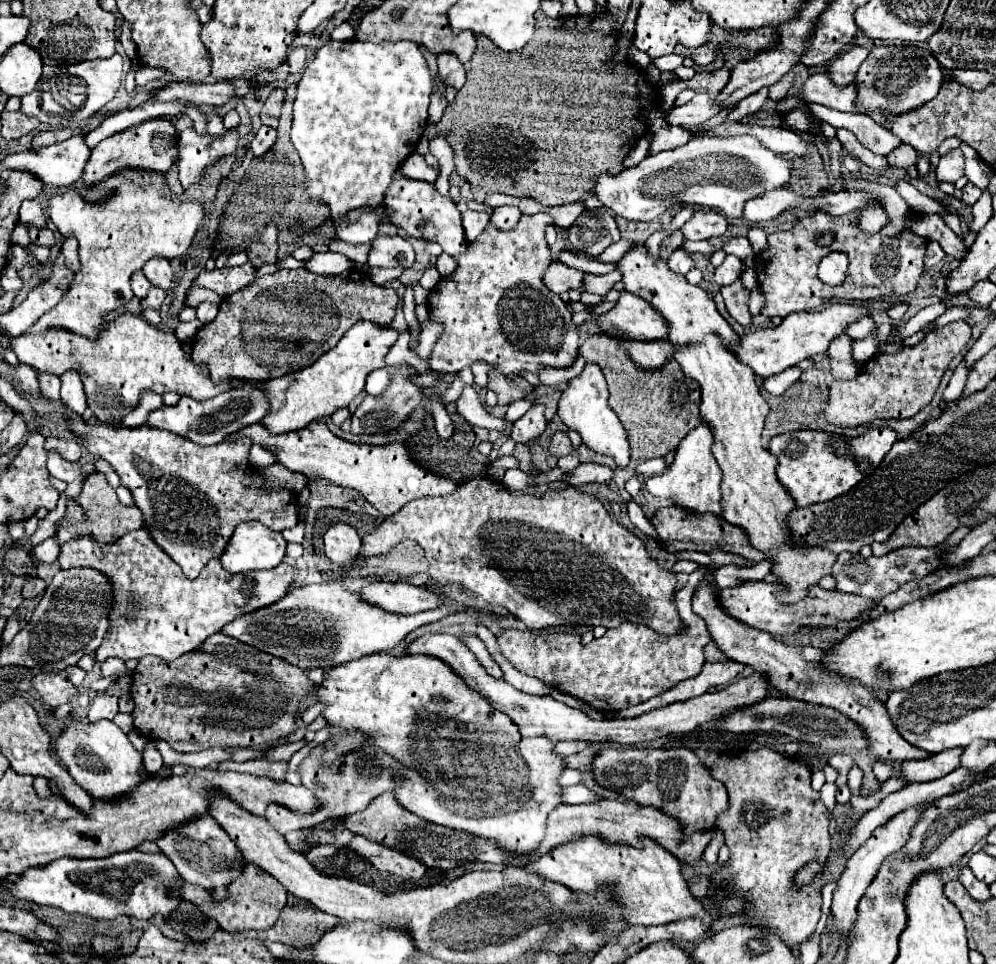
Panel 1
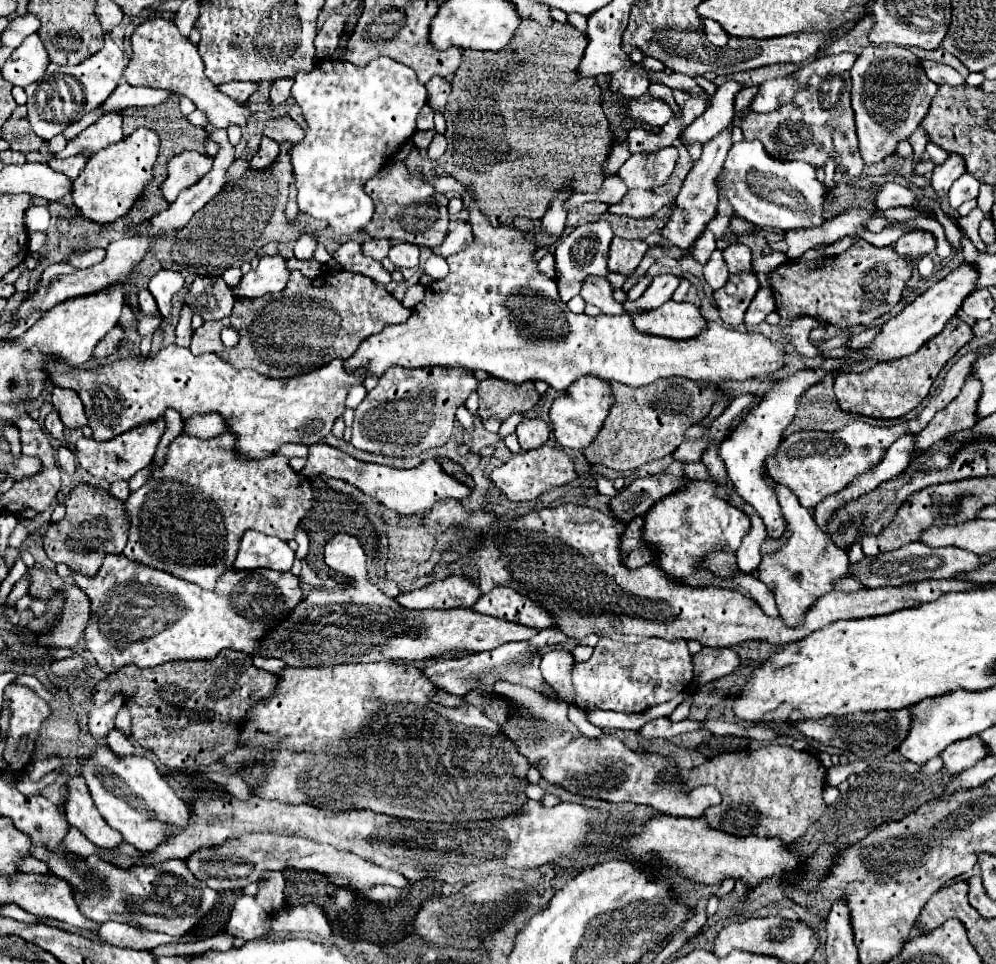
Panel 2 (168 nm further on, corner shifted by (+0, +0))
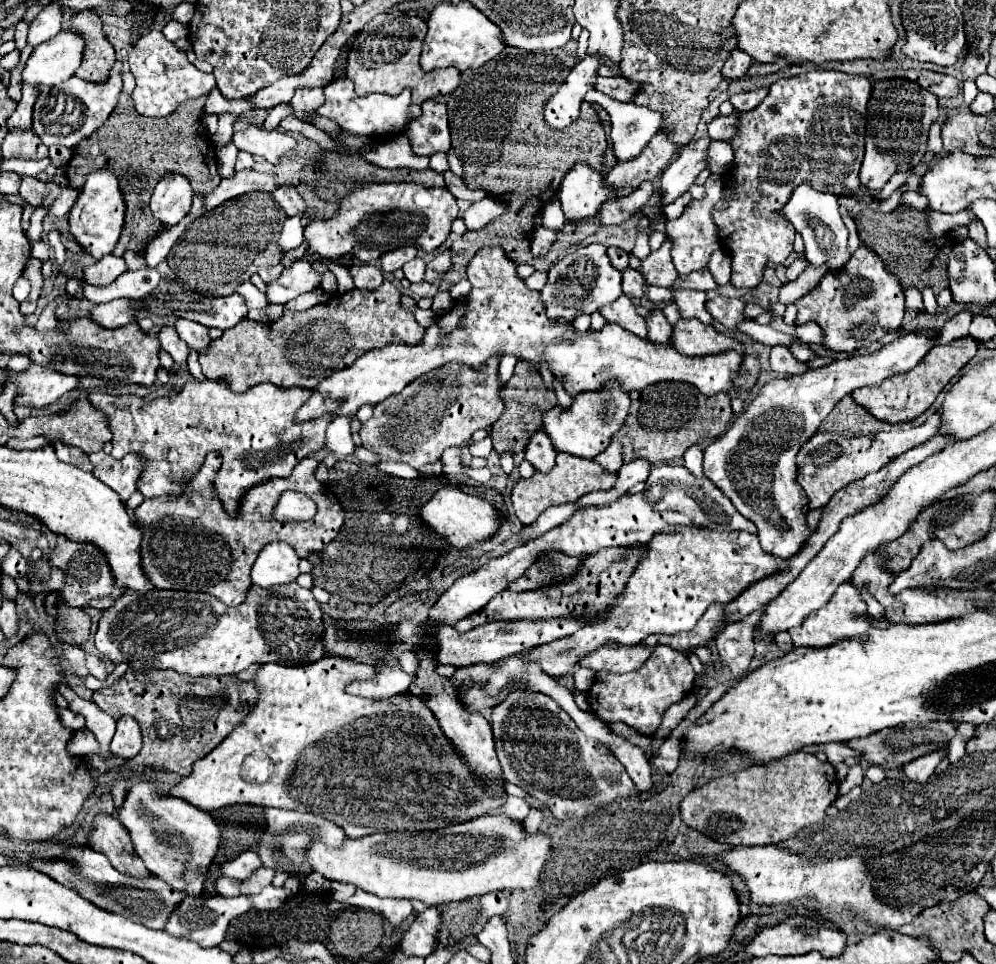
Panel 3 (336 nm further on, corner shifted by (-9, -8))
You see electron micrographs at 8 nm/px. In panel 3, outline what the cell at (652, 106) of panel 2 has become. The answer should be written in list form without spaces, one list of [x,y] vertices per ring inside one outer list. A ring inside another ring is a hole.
[[[591,90],[585,96],[587,102],[603,106],[611,116],[611,140],[617,160],[635,158],[645,150],[649,140],[661,130],[663,114],[645,106],[637,106],[633,102],[617,102],[597,90]]]

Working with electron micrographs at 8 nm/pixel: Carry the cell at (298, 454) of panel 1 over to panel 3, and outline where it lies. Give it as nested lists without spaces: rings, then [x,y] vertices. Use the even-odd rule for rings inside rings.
[[[453,484],[439,488],[429,498],[429,502],[421,506],[419,516],[433,532],[443,536],[449,544],[453,544],[459,550],[475,544],[475,542],[481,542],[485,538],[491,538],[499,528],[499,516],[497,516],[497,508],[495,506],[491,506],[489,502],[485,502],[485,500],[477,498],[477,496],[461,492]]]

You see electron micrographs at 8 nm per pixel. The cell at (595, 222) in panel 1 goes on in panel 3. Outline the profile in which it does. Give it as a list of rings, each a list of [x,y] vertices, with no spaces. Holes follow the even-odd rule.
[[[601,244],[579,246],[575,252],[569,252],[549,268],[549,280],[541,290],[545,312],[551,320],[567,320],[573,322],[577,314],[593,314],[599,306],[611,304],[619,298],[621,292],[621,272],[611,266],[607,256],[607,248]]]

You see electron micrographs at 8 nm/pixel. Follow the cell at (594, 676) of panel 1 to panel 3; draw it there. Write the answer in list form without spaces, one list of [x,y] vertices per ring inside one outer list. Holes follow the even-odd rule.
[[[655,646],[649,660],[633,672],[613,674],[613,672],[597,672],[595,682],[591,686],[589,704],[593,714],[607,722],[623,722],[641,734],[655,734],[661,724],[663,712],[679,702],[683,696],[693,692],[695,688],[695,670],[691,668],[687,656],[683,652],[673,650],[671,646]]]

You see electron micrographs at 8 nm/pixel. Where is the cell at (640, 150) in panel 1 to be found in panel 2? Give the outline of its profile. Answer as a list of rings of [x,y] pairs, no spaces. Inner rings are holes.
[[[614,174],[612,178],[606,180],[608,184],[604,184],[598,192],[594,194],[576,194],[572,200],[568,200],[568,208],[572,206],[580,206],[584,202],[604,202],[604,204],[618,204],[622,200],[622,196],[626,194],[626,184]]]

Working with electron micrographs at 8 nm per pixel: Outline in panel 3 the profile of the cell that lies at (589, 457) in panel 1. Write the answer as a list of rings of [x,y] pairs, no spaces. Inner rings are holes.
[[[659,382],[655,386],[647,386],[641,392],[629,392],[629,396],[631,396],[629,416],[625,418],[625,424],[621,426],[621,430],[613,434],[613,442],[619,442],[623,446],[623,462],[625,464],[629,464],[637,458],[647,458],[651,464],[661,464],[661,462],[667,462],[673,458],[683,458],[683,454],[687,452],[689,446],[703,442],[705,438],[707,438],[707,442],[713,442],[719,436],[723,436],[729,420],[733,418],[729,394],[719,394],[719,404],[717,404],[717,398],[709,398],[709,396],[701,394],[691,384]]]

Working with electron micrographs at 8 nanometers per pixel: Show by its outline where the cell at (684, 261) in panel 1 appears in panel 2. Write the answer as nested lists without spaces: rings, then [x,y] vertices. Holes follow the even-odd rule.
[[[660,274],[650,282],[650,286],[644,290],[644,294],[638,300],[624,302],[624,308],[630,314],[642,314],[644,310],[654,310],[670,300],[678,284],[680,280],[674,274]]]

